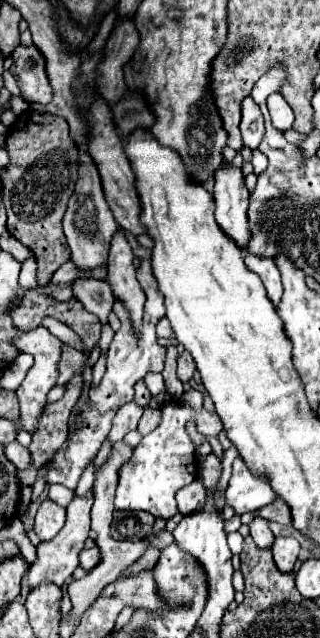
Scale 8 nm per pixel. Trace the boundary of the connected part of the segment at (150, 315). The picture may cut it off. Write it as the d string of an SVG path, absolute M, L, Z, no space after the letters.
M142 261L140 267L136 269L136 277L146 293L146 307L144 307L144 325L142 325L142 333L134 335L132 327L130 327L130 319L128 319L128 311L124 309L124 305L120 301L114 303L114 313L118 315L118 319L122 321L120 331L114 335L110 349L108 349L108 361L106 361L106 373L102 377L102 381L98 383L98 387L92 387L88 391L88 405L80 407L76 411L74 423L72 423L72 433L68 435L68 441L64 441L64 445L54 453L54 457L50 459L50 463L46 465L46 485L58 483L64 485L68 489L76 489L78 479L82 475L82 471L86 469L88 461L98 453L102 441L106 439L108 431L110 431L110 423L112 417L116 415L116 411L134 399L134 385L136 381L144 379L146 373L154 373L154 371L162 371L164 369L164 355L166 349L160 347L156 343L156 325L158 321L166 315L164 313L164 297L160 297L160 291L156 289L156 279L152 277L152 267L150 261Z

